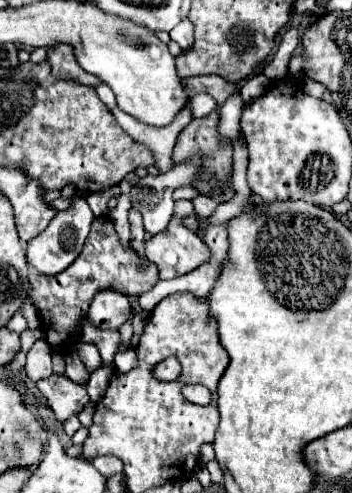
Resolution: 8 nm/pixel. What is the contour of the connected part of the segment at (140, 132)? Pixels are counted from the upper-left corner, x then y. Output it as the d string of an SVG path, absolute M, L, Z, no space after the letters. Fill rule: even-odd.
M115 108L113 110L113 116L115 120L119 122L119 126L139 144L145 144L153 150L155 154L155 160L157 160L157 168L161 172L167 172L171 170L171 150L175 146L175 140L179 136L179 132L191 122L191 114L189 114L189 108L183 108L175 120L171 122L171 126L165 126L165 128L153 128L153 126L147 126L143 122L139 122L137 118L131 118L129 114L125 114L123 110Z

